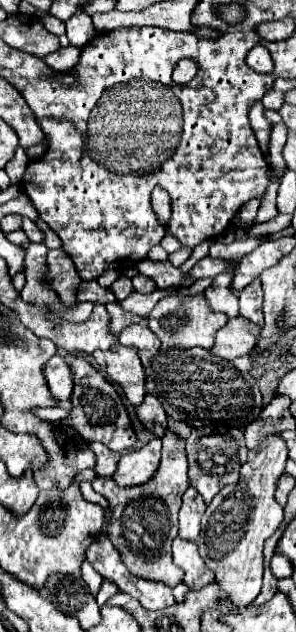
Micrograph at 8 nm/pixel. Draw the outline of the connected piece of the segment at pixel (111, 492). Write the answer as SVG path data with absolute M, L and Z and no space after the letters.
M167 429L163 435L161 465L151 483L139 487L119 487L109 477L95 477L91 485L109 501L111 523L107 535L113 547L119 551L129 573L139 579L161 581L169 587L181 583L183 571L171 561L171 543L177 537L177 513L181 507L181 497L189 487L185 443L181 435L173 429Z

